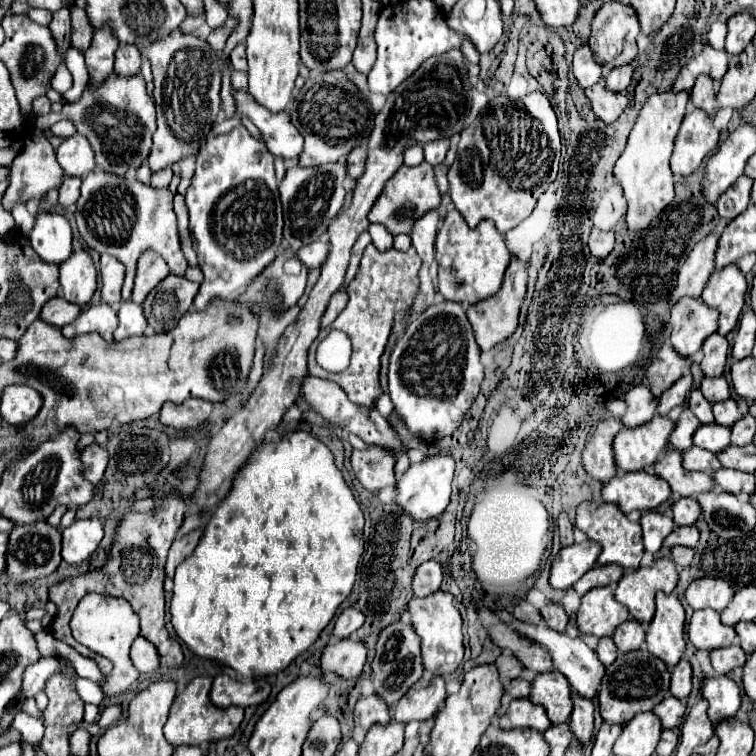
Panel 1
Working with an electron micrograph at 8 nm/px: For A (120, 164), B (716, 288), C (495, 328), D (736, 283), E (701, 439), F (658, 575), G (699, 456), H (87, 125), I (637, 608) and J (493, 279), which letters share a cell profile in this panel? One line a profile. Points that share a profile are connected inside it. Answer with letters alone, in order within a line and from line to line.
A H
B D
C
E
F I
G
J

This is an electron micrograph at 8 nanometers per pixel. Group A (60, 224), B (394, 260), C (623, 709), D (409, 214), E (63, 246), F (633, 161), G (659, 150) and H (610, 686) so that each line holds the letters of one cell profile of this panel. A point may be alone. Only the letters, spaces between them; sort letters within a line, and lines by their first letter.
A E
B
C H
D
F G

